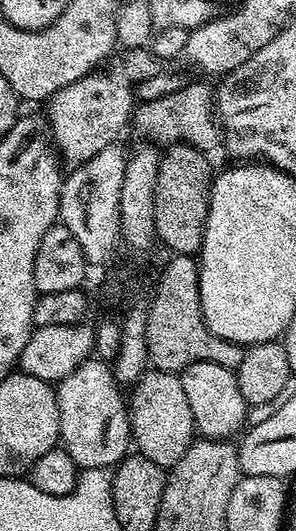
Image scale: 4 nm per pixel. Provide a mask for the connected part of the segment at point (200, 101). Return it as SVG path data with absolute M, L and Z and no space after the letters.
M185 83L174 94L143 101L134 112L134 128L145 136L145 141L156 146L189 144L199 152L212 154L222 144L222 128L214 111L214 88L208 84Z

